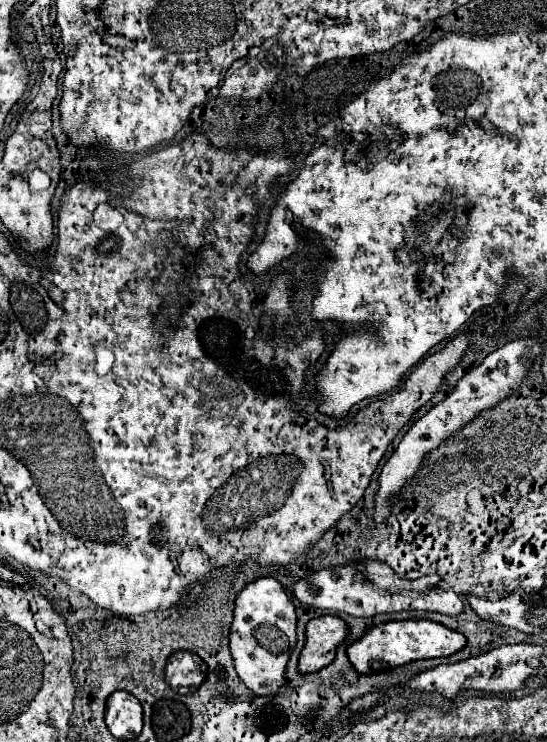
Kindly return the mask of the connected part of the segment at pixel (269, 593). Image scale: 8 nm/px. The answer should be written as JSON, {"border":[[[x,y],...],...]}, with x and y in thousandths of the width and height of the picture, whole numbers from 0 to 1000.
{"border":[[[475,778],[435,799],[417,861],[431,907],[450,926],[468,937],[505,937],[519,915],[527,875],[541,867],[541,823],[523,794],[501,778]]]}

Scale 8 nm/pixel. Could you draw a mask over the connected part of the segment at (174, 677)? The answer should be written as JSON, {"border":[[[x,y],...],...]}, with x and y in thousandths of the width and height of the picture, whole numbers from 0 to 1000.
{"border":[[[325,877],[307,885],[300,899],[303,920],[329,937],[355,934],[377,915],[377,894],[347,877]]]}

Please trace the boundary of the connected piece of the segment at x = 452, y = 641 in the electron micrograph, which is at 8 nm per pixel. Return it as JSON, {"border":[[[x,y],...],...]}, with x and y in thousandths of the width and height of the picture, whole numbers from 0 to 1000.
{"border":[[[742,834],[742,837],[709,837],[684,842],[633,875],[633,883],[654,907],[695,907],[764,888],[819,885],[841,877],[848,869],[852,869],[852,858],[845,853],[826,850],[797,837]]]}

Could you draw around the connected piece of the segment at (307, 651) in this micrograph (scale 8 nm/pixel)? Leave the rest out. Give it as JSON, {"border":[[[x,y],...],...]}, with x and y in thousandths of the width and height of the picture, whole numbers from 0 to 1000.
{"border":[[[589,829],[574,832],[559,842],[559,867],[545,888],[548,907],[574,907],[603,896],[614,883],[614,869],[629,864],[636,845],[622,832]]]}

